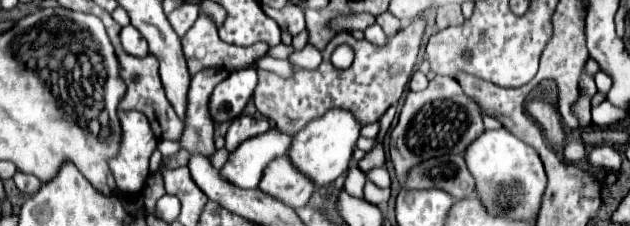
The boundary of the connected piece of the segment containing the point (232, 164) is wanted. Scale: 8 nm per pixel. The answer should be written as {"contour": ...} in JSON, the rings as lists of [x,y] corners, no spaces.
{"contour":[[[270,128],[264,134],[248,138],[230,154],[228,162],[220,170],[222,176],[236,186],[258,188],[258,182],[262,180],[266,166],[274,158],[280,158],[280,156],[288,158],[292,138],[294,136],[278,128]]]}

